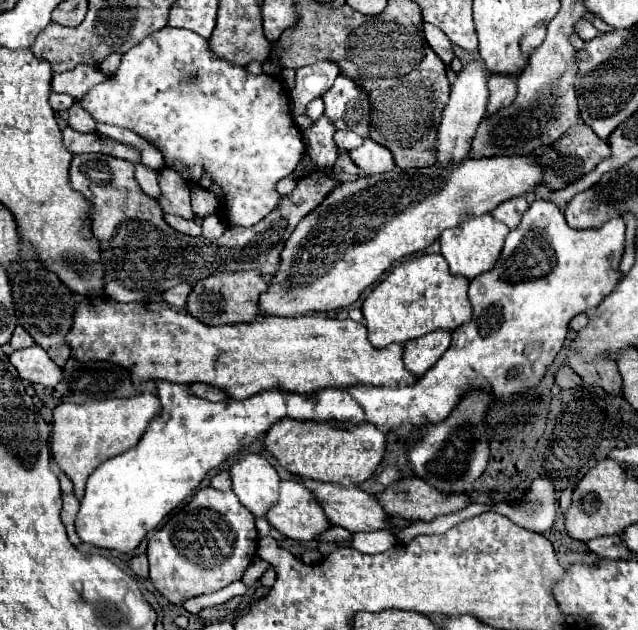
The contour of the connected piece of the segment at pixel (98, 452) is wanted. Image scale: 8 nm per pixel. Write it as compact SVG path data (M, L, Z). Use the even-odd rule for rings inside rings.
M144 392L122 400L92 400L86 404L58 404L52 422L52 456L58 468L72 480L74 494L80 500L88 476L102 462L130 450L142 438L148 422L160 412L160 402L154 394Z

